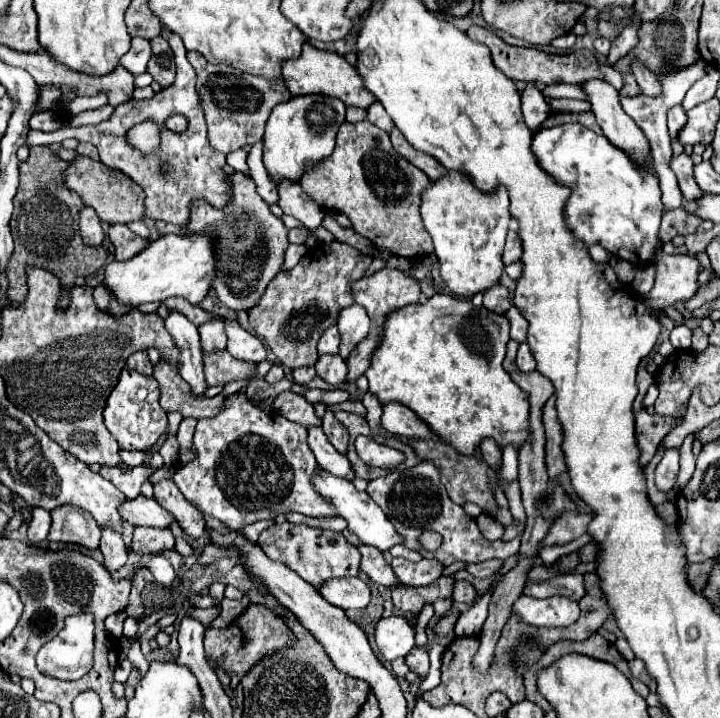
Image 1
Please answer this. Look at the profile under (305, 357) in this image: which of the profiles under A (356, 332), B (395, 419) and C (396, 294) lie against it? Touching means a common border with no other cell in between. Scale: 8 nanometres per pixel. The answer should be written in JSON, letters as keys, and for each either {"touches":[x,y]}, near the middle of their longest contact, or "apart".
{"A":{"touches":[342,310]},"B":"apart","C":{"touches":[350,288]}}

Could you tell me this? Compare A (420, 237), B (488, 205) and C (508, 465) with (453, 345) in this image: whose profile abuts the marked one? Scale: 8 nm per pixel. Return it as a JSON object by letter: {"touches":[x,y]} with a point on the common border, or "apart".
{"A":"apart","B":{"touches":[461,297]},"C":{"touches":[513,446]}}

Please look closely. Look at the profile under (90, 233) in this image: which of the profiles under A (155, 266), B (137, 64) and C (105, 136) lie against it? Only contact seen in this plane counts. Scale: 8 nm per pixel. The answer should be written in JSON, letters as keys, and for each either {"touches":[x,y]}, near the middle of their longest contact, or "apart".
{"A":"apart","B":"apart","C":"apart"}

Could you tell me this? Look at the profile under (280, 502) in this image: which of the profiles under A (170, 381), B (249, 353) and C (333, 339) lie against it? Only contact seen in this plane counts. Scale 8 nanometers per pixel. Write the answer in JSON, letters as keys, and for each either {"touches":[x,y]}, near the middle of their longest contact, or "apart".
{"A":{"touches":[216,414]},"B":"apart","C":"apart"}

